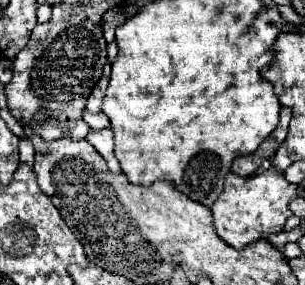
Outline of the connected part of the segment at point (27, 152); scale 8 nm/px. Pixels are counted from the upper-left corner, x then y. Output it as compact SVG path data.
M25 138L25 140L21 140L19 146L21 146L21 162L25 162L25 164L29 164L29 166L33 168L33 156L35 156L35 150L33 150L31 140Z

